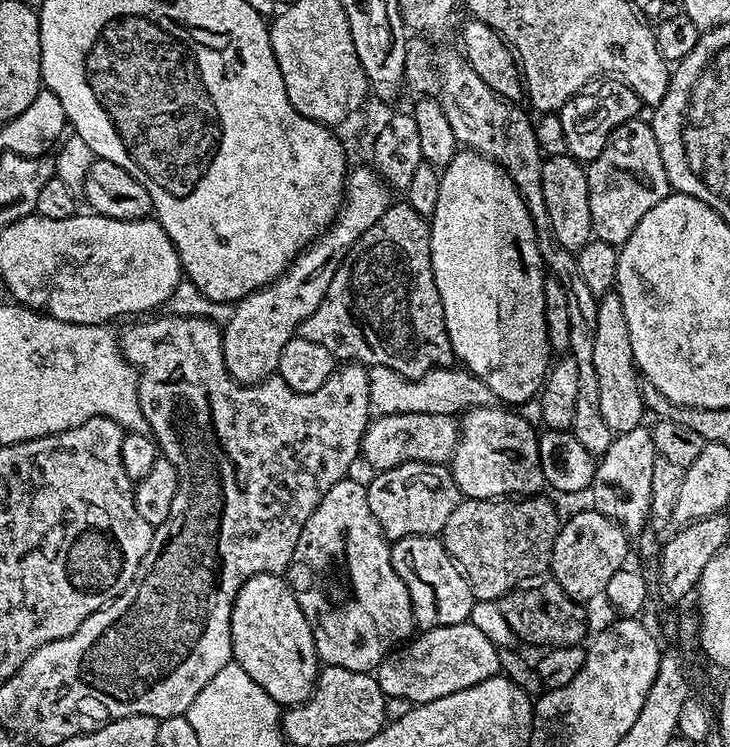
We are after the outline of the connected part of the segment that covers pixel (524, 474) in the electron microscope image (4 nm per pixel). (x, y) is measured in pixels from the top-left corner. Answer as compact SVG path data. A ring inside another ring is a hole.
M508 406L471 408L458 420L460 441L450 461L461 497L499 500L537 495L545 487L537 429Z

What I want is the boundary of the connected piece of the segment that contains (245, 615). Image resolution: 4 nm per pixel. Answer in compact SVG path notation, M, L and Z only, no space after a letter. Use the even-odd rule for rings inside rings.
M258 574L250 578L238 590L236 601L232 607L230 618L230 634L234 649L234 660L243 664L246 674L274 698L274 702L281 706L295 706L305 704L316 688L316 677L321 669L321 663L316 655L314 634L308 630L306 618L300 615L300 607L294 598L294 589L291 583L283 580L280 574Z

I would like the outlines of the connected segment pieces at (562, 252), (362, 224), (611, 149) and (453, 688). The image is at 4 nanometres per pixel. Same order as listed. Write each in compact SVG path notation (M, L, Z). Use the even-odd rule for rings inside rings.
M456 54L456 56L448 56L438 68L438 75L440 78L440 87L438 89L438 99L442 110L446 114L446 118L450 118L450 130L454 130L454 138L456 139L457 145L463 146L465 149L471 150L473 152L480 153L481 156L485 156L487 160L492 160L495 164L500 165L501 168L507 172L509 178L512 179L516 184L516 189L520 192L520 197L522 202L526 206L526 210L530 214L530 222L534 226L536 231L536 245L540 251L541 261L549 273L558 282L562 282L562 290L566 290L566 310L570 310L570 342L568 343L568 352L574 358L574 362L578 362L578 398L574 398L574 422L572 423L570 429L571 439L582 442L582 446L589 452L593 458L599 458L606 454L606 450L610 450L612 441L614 439L614 434L610 430L610 426L606 426L606 421L602 418L602 409L600 408L600 391L598 390L598 374L594 370L594 334L596 333L596 319L598 318L598 310L596 309L597 296L590 294L589 288L586 286L586 282L582 282L582 274L578 274L578 266L576 265L576 258L573 252L566 250L558 242L558 238L554 238L554 226L550 226L550 214L546 210L546 198L542 195L542 166L545 162L545 157L542 155L538 142L536 141L536 130L533 121L530 119L528 121L528 116L523 112L522 109L516 108L520 106L513 106L509 101L503 100L498 94L494 94L494 90L490 90L490 86L486 86L486 82L482 82L482 78L478 78L478 74L474 74L474 70L468 65L468 61L464 59L463 55Z
M353 167L344 181L344 200L332 225L292 259L283 276L235 301L234 318L222 328L222 354L226 370L238 383L259 384L275 373L286 342L293 340L300 331L300 324L318 310L318 302L326 298L330 278L334 278L338 266L342 266L342 258L346 258L350 246L386 214L393 202L393 189L384 183L375 168Z
M633 118L627 120L624 124L619 124L608 138L608 144L602 150L602 154L598 154L596 160L591 161L586 168L588 174L588 189L590 190L590 218L592 219L592 234L595 239L602 242L610 242L617 246L625 244L630 238L630 234L634 234L634 226L638 226L638 222L642 222L642 218L646 218L646 214L650 214L650 210L654 210L654 206L658 206L658 202L662 202L670 195L670 185L666 178L666 166L662 166L662 154L658 150L658 142L654 138L654 130L651 123L644 118Z
M465 622L430 628L419 634L389 652L375 669L374 675L385 697L406 699L413 705L425 704L501 675L500 649L485 629Z

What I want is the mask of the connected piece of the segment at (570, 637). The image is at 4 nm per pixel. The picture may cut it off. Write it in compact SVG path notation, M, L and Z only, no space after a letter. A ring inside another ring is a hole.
M544 582L521 586L507 592L498 601L502 615L505 616L510 630L514 630L517 641L524 643L525 640L528 644L544 644L540 646L548 648L580 644L583 636L589 635L588 616L584 613L585 605L579 600L570 598L570 594L566 594L566 590L562 590L562 586L554 582L540 583Z

